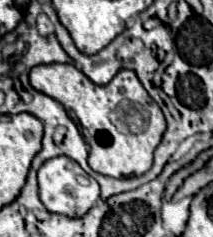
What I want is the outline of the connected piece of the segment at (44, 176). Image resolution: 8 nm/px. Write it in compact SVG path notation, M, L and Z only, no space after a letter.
M59 155L53 157L49 161L45 161L37 173L39 177L39 193L41 193L41 201L49 211L55 213L63 213L63 215L83 215L87 213L99 199L99 183L87 175L79 163L75 163L73 159Z

